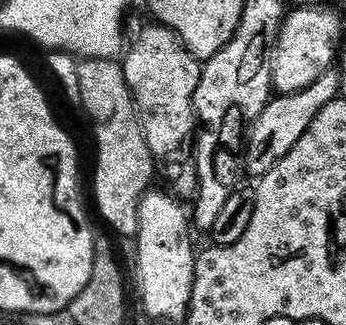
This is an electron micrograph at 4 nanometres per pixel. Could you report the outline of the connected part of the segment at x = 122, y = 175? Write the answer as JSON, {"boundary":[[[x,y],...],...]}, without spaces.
{"boundary":[[[61,49],[47,55],[51,73],[62,82],[67,97],[82,106],[94,130],[98,150],[94,155],[94,203],[112,230],[133,236],[138,230],[138,203],[151,190],[150,178],[155,178],[156,168],[138,124],[130,86],[122,76],[122,64],[118,59],[83,59]]]}

